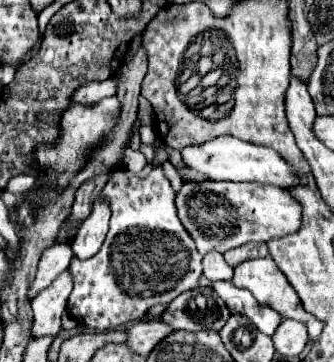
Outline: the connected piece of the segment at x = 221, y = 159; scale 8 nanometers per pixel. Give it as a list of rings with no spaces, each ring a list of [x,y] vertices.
[[[217,136],[203,144],[185,146],[185,148],[181,148],[181,158],[183,158],[185,166],[189,166],[201,174],[207,174],[207,178],[211,178],[211,180],[231,180],[231,182],[255,180],[255,182],[275,184],[281,188],[289,188],[297,182],[295,170],[275,150],[257,146],[257,144],[249,144],[249,142],[243,142],[233,136]]]

